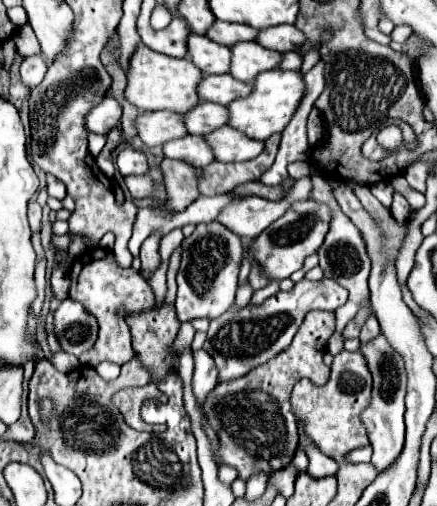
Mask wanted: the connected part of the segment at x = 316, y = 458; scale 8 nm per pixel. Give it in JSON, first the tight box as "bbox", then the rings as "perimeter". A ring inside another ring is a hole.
{"bbox":[299,428,337,478],"perimeter":[[[299,428],[299,434],[301,434],[301,446],[305,446],[303,450],[305,450],[305,452],[307,452],[307,456],[309,456],[307,474],[311,474],[313,478],[335,476],[335,472],[337,472],[337,464],[335,464],[335,460],[333,460],[333,458],[329,458],[329,456],[325,456],[317,446],[313,446],[313,444],[309,442],[309,438],[305,436],[303,428]]]}

